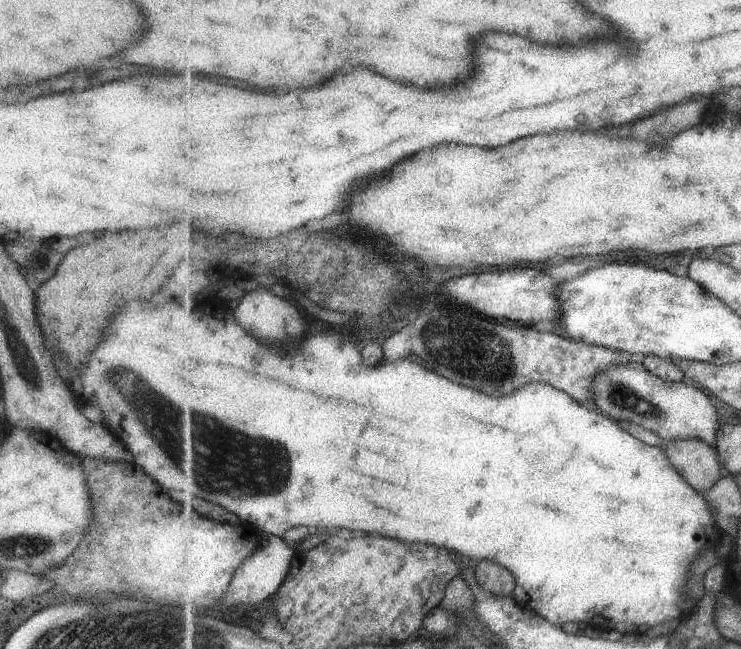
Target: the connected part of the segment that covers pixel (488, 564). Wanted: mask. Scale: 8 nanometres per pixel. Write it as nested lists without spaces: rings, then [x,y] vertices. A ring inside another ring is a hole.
[[[479,560],[476,576],[480,586],[497,597],[512,597],[516,590],[516,577],[511,570],[491,560]]]

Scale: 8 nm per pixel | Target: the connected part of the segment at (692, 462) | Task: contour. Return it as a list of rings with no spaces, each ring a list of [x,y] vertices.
[[[673,440],[667,443],[664,450],[675,469],[698,492],[707,493],[725,476],[718,451],[703,440]]]

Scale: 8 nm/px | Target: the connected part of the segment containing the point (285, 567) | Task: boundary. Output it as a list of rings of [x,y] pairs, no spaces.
[[[276,535],[267,536],[263,547],[242,568],[239,568],[225,598],[231,604],[259,604],[263,600],[274,598],[282,588],[287,574],[291,571],[291,566],[297,564],[293,556],[295,552],[291,544],[285,544]]]

